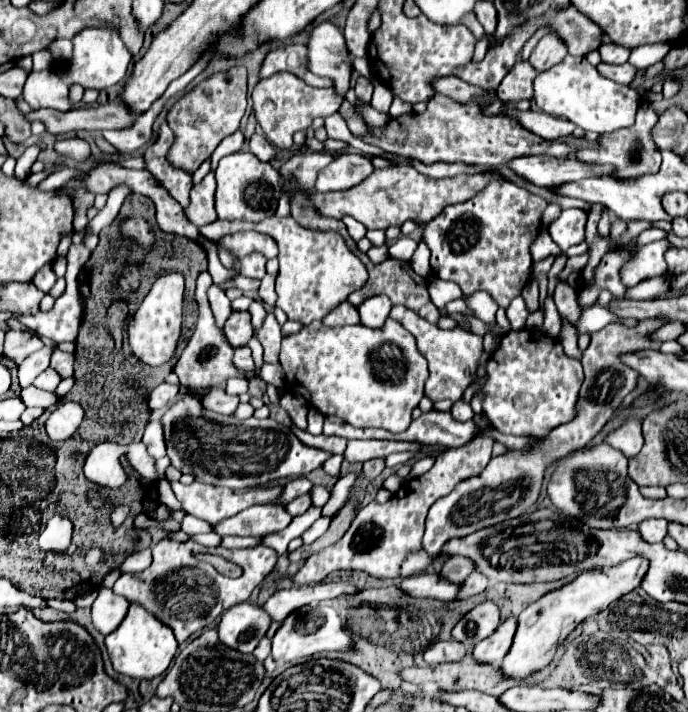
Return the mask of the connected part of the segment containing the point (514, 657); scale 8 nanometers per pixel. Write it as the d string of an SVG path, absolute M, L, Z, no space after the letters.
M630 558L618 566L612 566L600 572L580 574L570 584L558 590L552 590L546 596L542 596L540 600L536 600L534 604L530 604L518 616L518 630L514 636L514 644L502 662L502 668L500 668L502 674L506 678L524 682L534 672L540 672L546 666L550 666L558 648L568 640L568 636L576 630L576 626L582 624L586 618L606 610L608 604L616 602L622 594L638 588L640 580L644 578L646 568L648 568L648 560Z

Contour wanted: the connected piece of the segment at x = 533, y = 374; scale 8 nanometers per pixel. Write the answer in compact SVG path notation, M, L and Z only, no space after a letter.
M508 332L502 336L500 346L488 362L488 382L482 386L486 400L482 412L490 418L492 426L500 434L512 436L546 436L554 426L570 422L574 418L574 406L582 384L582 364L576 358L568 358L558 338L550 338L544 332Z

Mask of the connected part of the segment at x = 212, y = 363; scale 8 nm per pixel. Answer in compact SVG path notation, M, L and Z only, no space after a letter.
M202 272L196 278L196 302L200 306L200 316L198 316L198 322L196 322L196 330L194 330L192 338L188 340L188 346L184 348L176 366L174 366L174 372L180 378L180 384L184 388L192 388L192 390L212 388L212 386L218 386L218 384L226 382L228 378L246 378L246 374L240 372L240 368L236 368L234 362L232 362L234 348L228 346L228 340L224 338L224 330L216 326L216 318L214 318L210 302L208 302L208 288L210 286L212 286L210 274Z

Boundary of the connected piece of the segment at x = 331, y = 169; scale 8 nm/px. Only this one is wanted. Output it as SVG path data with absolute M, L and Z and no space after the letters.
M340 154L332 164L328 164L316 180L318 192L348 190L372 174L374 164L362 154Z

